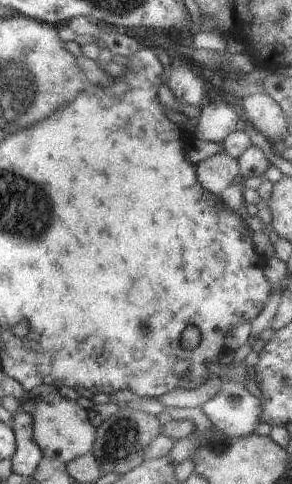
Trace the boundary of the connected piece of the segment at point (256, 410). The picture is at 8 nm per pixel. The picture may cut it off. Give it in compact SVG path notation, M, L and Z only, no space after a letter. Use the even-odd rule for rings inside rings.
M220 378L219 391L199 408L212 423L212 427L226 436L241 437L253 434L260 423L260 401L251 393L250 387L225 378Z

